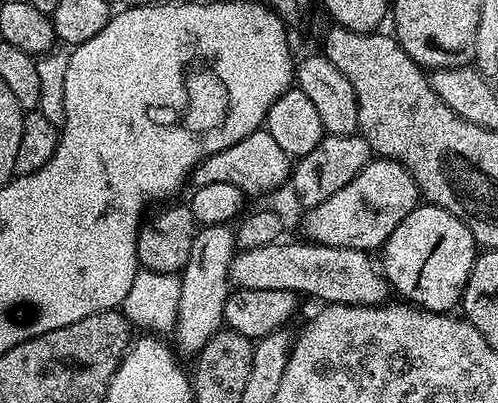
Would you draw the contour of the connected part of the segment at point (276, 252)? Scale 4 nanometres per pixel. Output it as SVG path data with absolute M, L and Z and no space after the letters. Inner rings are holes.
M284 244L240 250L232 259L229 277L236 288L246 290L290 290L301 297L313 296L324 304L374 306L389 299L390 285L384 273L362 248L343 248L325 244Z

